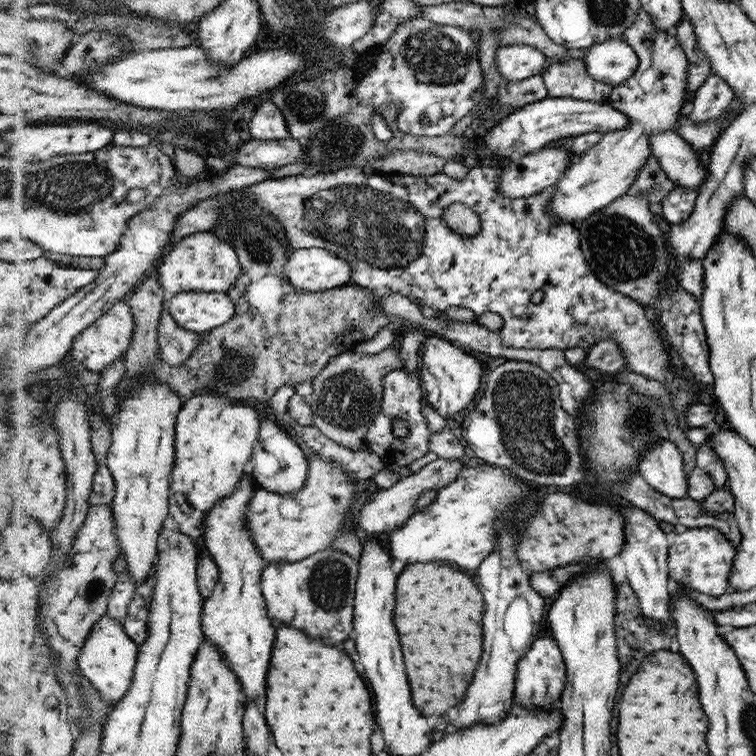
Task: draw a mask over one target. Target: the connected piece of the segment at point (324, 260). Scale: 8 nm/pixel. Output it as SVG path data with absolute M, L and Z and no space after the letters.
M324 248L294 249L286 261L286 282L298 293L332 293L351 283L353 267Z

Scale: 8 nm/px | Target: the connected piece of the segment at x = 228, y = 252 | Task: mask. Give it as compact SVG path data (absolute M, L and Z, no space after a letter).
M207 231L182 238L176 248L166 256L158 272L165 290L172 296L196 291L226 293L242 276L244 268L236 247L218 234Z

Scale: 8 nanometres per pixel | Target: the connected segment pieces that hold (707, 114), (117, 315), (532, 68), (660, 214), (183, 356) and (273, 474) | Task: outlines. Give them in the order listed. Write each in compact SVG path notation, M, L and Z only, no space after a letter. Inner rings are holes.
M711 74L694 94L691 105L690 122L700 125L706 121L716 121L734 99L732 87L720 76Z
M125 300L114 305L110 311L100 317L100 320L79 334L70 354L89 369L96 373L103 373L129 352L134 340L134 332L136 332L136 317L131 304Z
M508 45L496 49L497 69L508 82L540 75L548 63L548 57L534 46Z
M650 156L646 160L645 166L641 167L637 181L629 188L626 195L634 197L645 195L652 215L658 219L664 219L664 211L662 210L664 198L676 188L678 188L677 184L668 178L657 159Z
M167 307L160 322L161 354L172 366L185 366L202 344L202 333L180 326Z
M264 413L261 420L261 441L258 442L252 457L253 472L262 484L262 489L276 494L296 494L298 490L302 490L308 478L308 461L305 454L297 441L288 434L288 430Z

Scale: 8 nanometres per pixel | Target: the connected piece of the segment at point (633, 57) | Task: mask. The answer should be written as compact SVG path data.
M621 37L588 47L583 60L590 78L614 87L627 81L639 65L636 52Z

